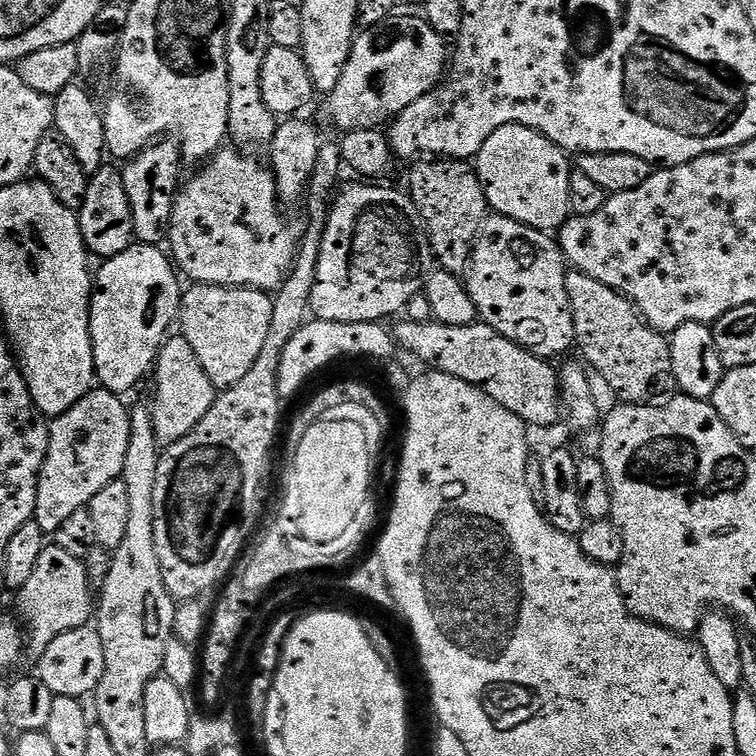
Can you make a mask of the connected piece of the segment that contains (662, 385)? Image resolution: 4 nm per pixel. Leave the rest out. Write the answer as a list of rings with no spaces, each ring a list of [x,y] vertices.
[[[575,270],[569,271],[566,290],[570,294],[572,303],[576,331],[575,343],[578,345],[578,352],[580,348],[581,354],[585,356],[583,359],[590,365],[591,371],[597,377],[600,375],[608,383],[609,390],[617,396],[615,399],[625,404],[646,404],[663,397],[665,395],[663,392],[668,387],[671,389],[674,384],[669,337],[649,326],[627,296],[598,282],[598,278],[590,278]]]

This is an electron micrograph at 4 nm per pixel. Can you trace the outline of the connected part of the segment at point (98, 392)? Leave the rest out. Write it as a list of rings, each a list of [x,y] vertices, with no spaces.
[[[96,386],[86,393],[70,410],[51,421],[48,430],[48,453],[44,465],[40,468],[40,481],[36,487],[36,515],[34,524],[42,531],[54,534],[62,522],[70,514],[80,508],[87,508],[88,504],[102,490],[102,486],[110,486],[110,482],[121,479],[126,466],[126,452],[130,446],[130,415],[129,405],[124,405],[119,395],[107,392],[104,388]]]

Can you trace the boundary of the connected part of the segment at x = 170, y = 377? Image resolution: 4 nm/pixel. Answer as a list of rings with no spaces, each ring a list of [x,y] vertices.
[[[183,334],[174,336],[165,339],[154,365],[156,397],[150,401],[150,407],[156,440],[161,446],[177,444],[179,440],[186,438],[186,434],[190,434],[194,426],[198,426],[198,422],[206,418],[218,395],[206,370],[202,370],[202,362],[198,362],[198,354],[194,354],[194,346],[186,342]]]

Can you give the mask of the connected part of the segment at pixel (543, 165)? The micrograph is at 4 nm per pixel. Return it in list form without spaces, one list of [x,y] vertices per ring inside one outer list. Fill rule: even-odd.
[[[507,124],[494,130],[474,157],[474,167],[484,184],[488,207],[495,215],[514,218],[549,234],[568,221],[572,212],[570,178],[574,168],[564,149],[551,144],[541,132],[521,124]]]

